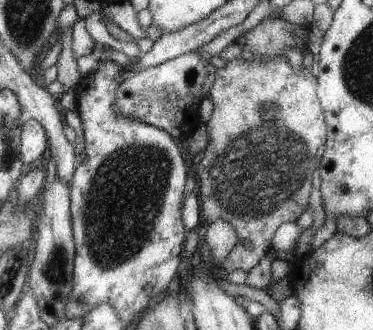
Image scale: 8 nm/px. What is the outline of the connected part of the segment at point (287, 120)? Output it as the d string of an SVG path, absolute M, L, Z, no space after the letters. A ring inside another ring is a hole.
M253 55L253 61L244 61L241 57L226 61L225 67L222 69L215 70L215 79L212 86L208 91L208 99L212 105L212 115L210 119L204 123L205 127L208 129L208 142L203 149L203 158L199 161L197 165L193 167L195 173L195 178L197 181L195 191L197 193L198 207L199 207L199 219L200 224L205 227L209 222L216 219L224 219L231 224L231 227L236 231L237 243L235 243L234 248L227 254L227 257L221 263L221 270L225 273L235 271L235 269L241 269L246 274L249 269L254 265L259 263L261 257L268 255L271 252L271 240L273 239L274 233L277 229L286 222L292 222L301 215L301 213L306 209L308 205L309 195L310 195L310 181L311 173L317 168L318 160L315 158L315 153L319 149L319 145L325 143L325 117L322 107L319 107L318 97L315 97L315 84L316 79L311 75L310 67L307 68L302 65L302 69L299 72L293 71L287 62L285 57L283 58L273 58L267 61L262 61L261 55ZM265 106L273 106L276 111L276 115L272 120L266 120L262 118L262 111ZM245 243L251 245L251 249L245 249Z

